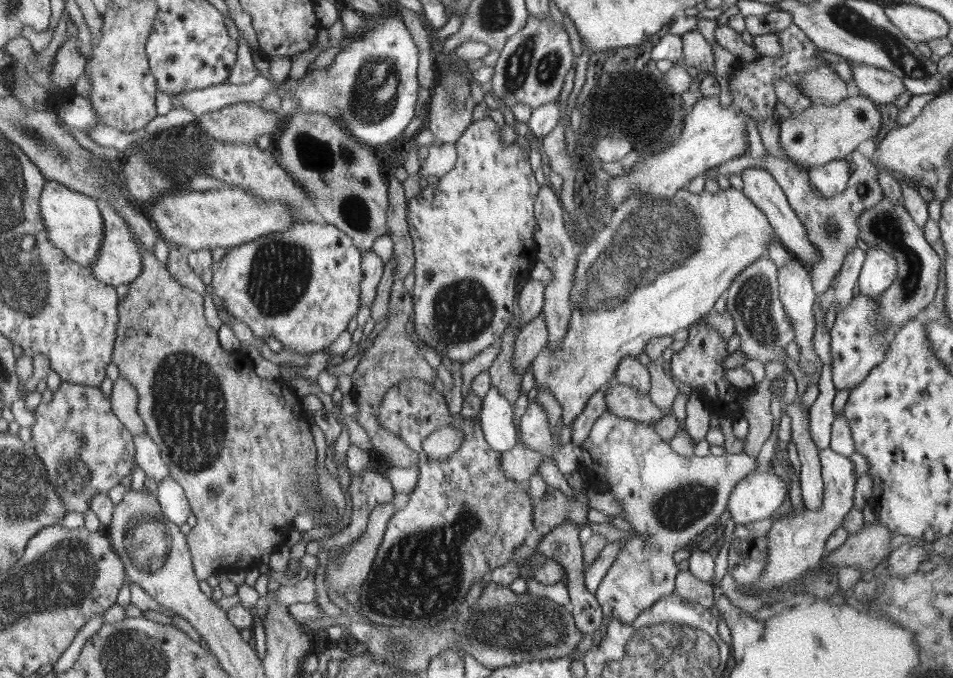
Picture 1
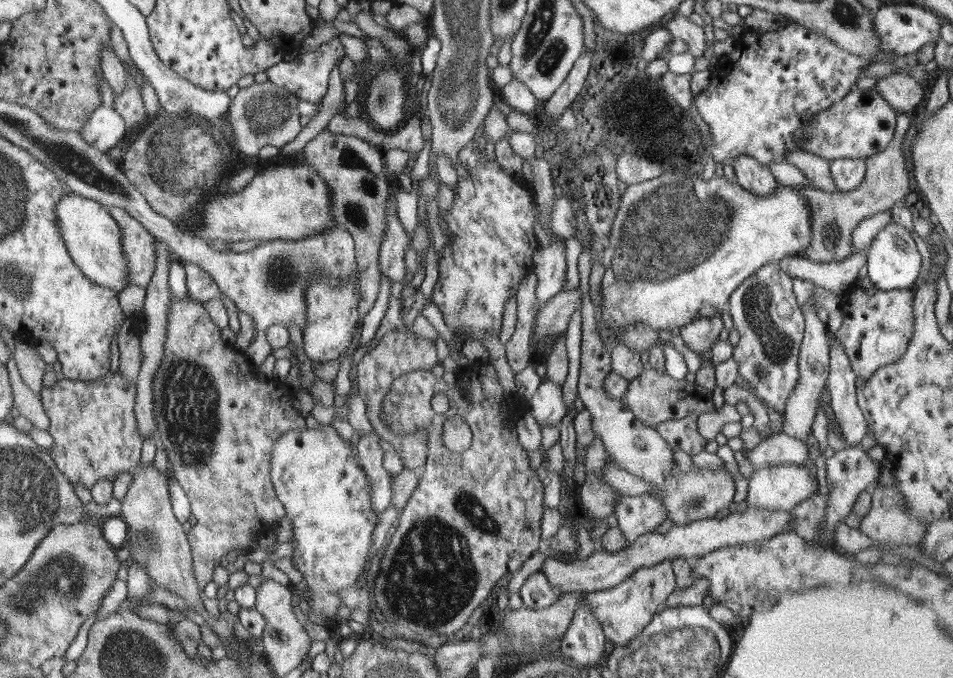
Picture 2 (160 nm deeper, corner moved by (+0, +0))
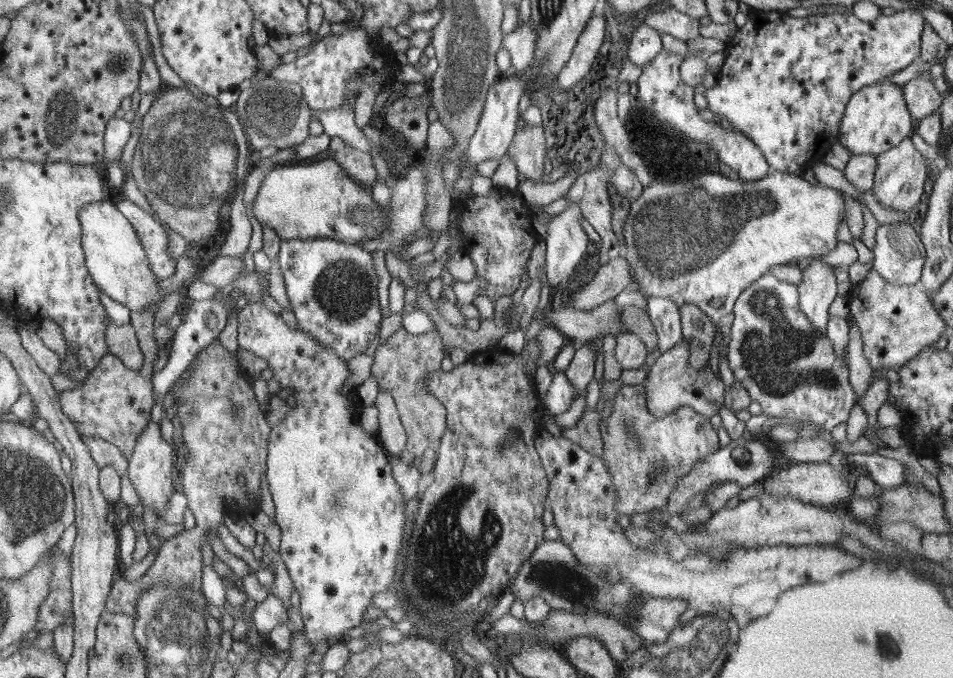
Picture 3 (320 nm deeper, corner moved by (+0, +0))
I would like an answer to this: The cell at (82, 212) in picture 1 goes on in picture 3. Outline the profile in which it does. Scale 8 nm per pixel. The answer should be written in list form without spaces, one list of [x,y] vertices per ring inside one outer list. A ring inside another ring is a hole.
[[[108,199],[86,205],[78,213],[78,220],[83,230],[85,262],[97,288],[130,310],[141,312],[156,304],[157,311],[163,294],[154,272],[150,270],[147,252],[133,224]]]

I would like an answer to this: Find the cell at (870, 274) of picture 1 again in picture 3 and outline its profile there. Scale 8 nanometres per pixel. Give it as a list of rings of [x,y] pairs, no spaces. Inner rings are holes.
[[[907,222],[884,224],[876,229],[873,269],[880,278],[894,286],[912,286],[920,282],[926,260],[926,249],[916,230]]]

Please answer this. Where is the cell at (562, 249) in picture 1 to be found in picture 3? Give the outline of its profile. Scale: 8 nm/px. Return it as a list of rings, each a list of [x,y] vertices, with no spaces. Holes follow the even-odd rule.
[[[527,124],[521,129],[517,128],[507,153],[519,173],[536,183],[541,182],[547,166],[542,126]]]

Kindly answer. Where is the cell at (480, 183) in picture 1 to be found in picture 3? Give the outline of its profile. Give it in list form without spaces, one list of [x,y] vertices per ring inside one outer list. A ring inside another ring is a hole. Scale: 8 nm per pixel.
[[[492,188],[486,196],[474,195],[466,201],[460,221],[462,247],[468,250],[467,253],[477,266],[474,278],[483,278],[486,282],[486,287],[476,291],[474,298],[486,295],[494,303],[500,296],[510,296],[516,292],[520,276],[526,272],[526,260],[536,244],[535,232],[530,228],[532,214],[524,212],[530,212],[530,208],[522,198],[512,198],[512,192],[502,192],[498,188]]]

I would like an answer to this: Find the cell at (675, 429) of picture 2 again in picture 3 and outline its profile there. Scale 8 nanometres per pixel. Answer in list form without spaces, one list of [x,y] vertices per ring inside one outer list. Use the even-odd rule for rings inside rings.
[[[644,384],[623,385],[613,401],[612,413],[601,421],[599,430],[603,438],[602,458],[617,486],[617,514],[630,516],[635,512],[647,513],[652,509],[666,508],[677,482],[685,478],[699,460],[721,449],[718,433],[712,428],[711,420],[706,415],[698,414],[688,405],[677,408],[664,418],[654,418],[647,407],[647,390]]]

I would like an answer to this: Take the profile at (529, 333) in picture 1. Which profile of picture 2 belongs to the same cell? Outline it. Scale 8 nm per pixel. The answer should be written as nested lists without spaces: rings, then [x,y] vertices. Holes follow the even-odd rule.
[[[576,288],[561,292],[540,307],[533,329],[534,342],[538,346],[550,342],[560,333],[565,332],[570,316],[582,306],[582,290]]]

